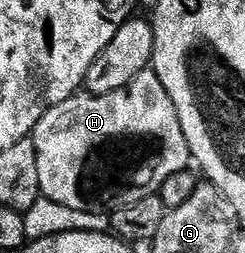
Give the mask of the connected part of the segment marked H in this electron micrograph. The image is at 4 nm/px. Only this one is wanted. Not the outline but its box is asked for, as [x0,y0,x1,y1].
[33,68,193,214]

